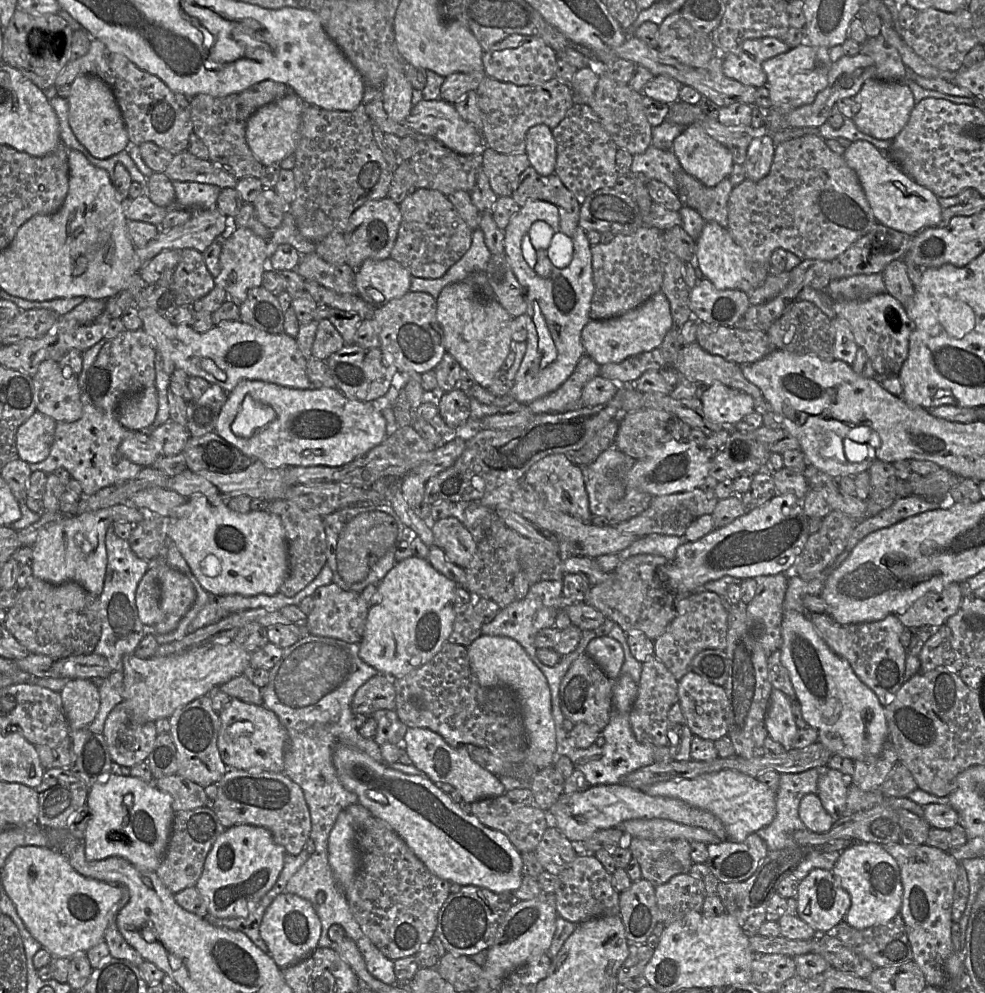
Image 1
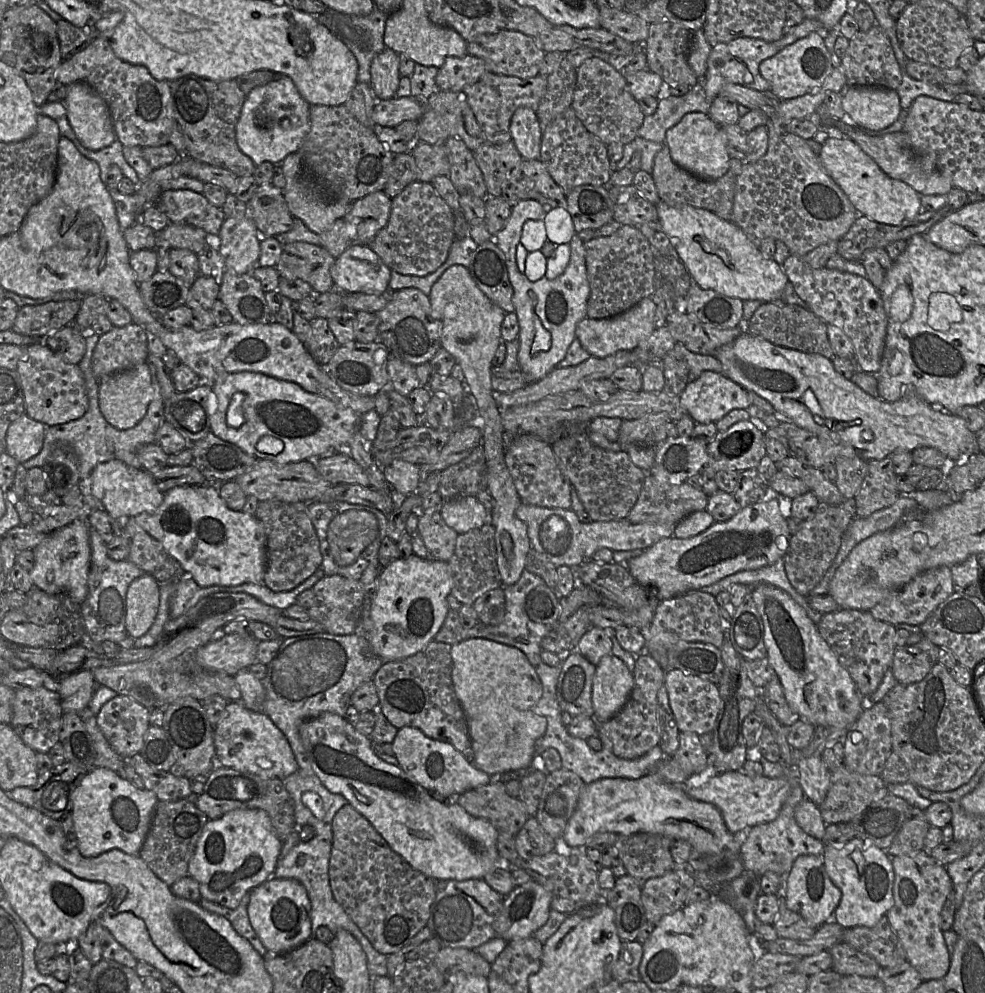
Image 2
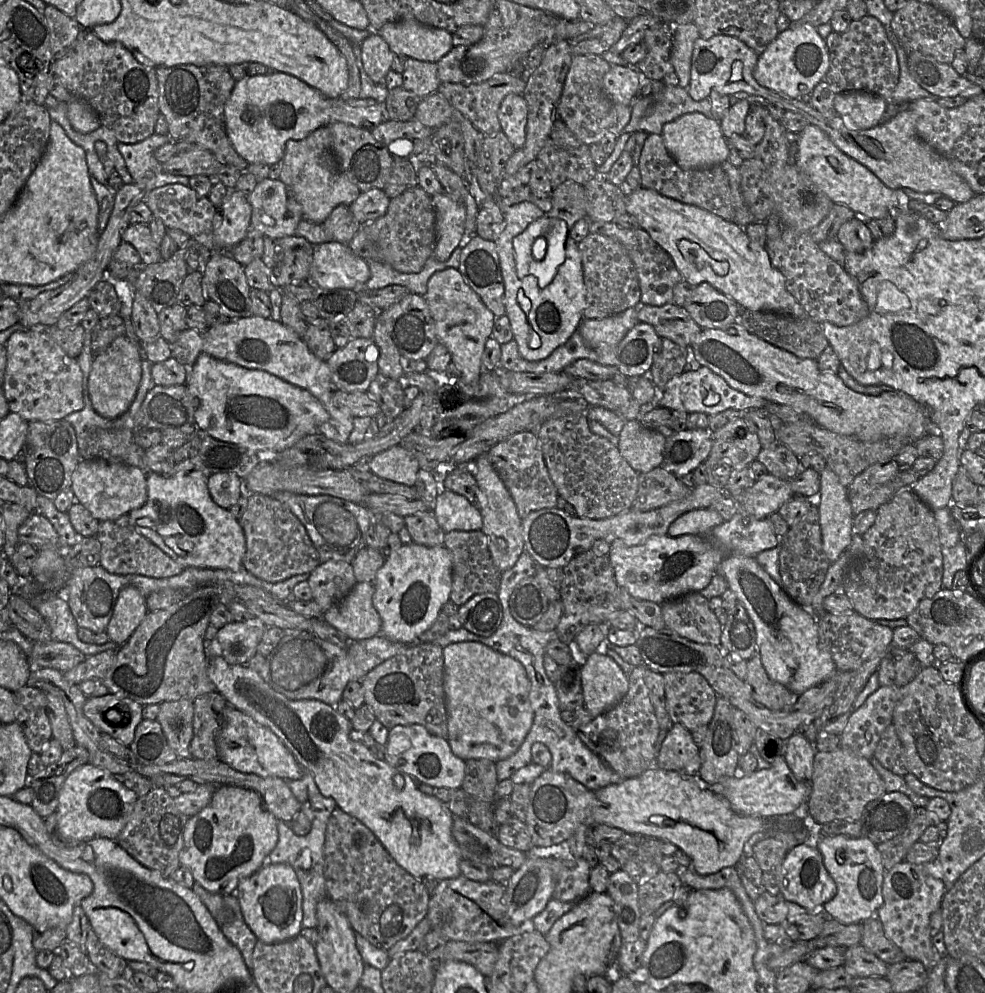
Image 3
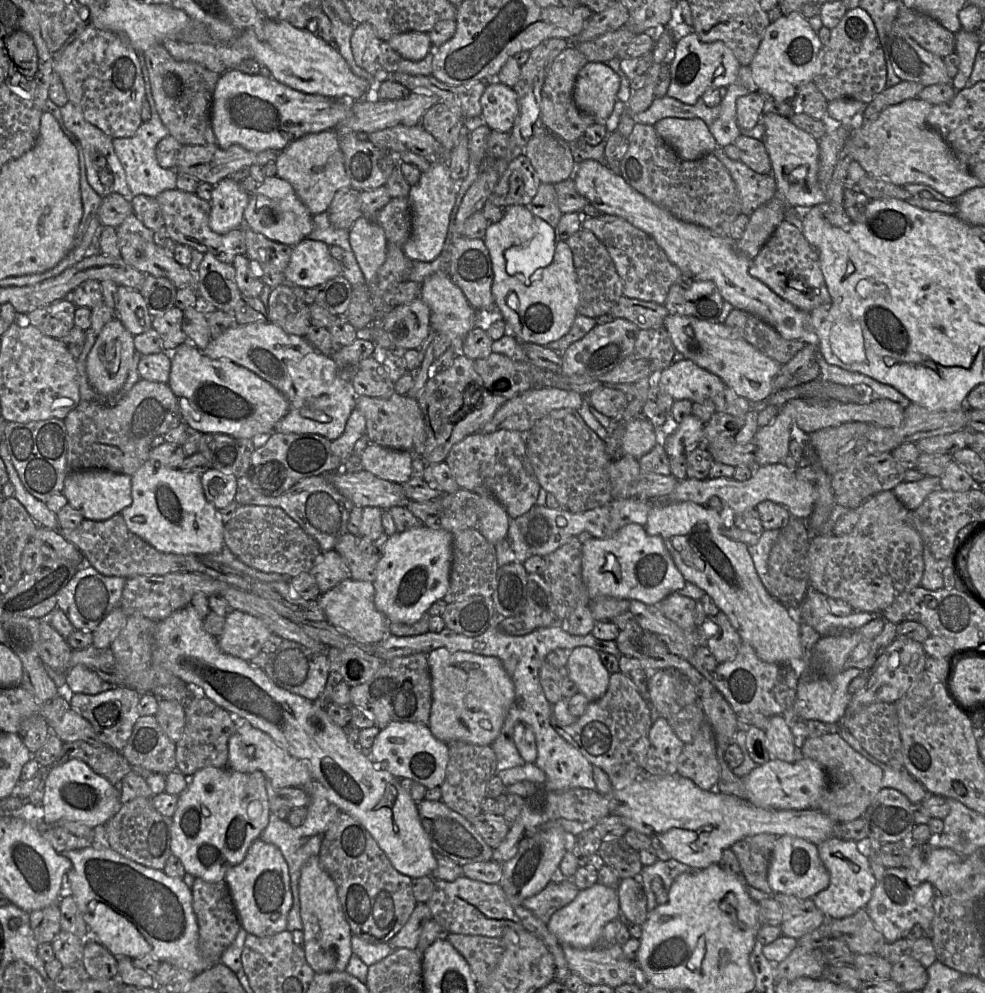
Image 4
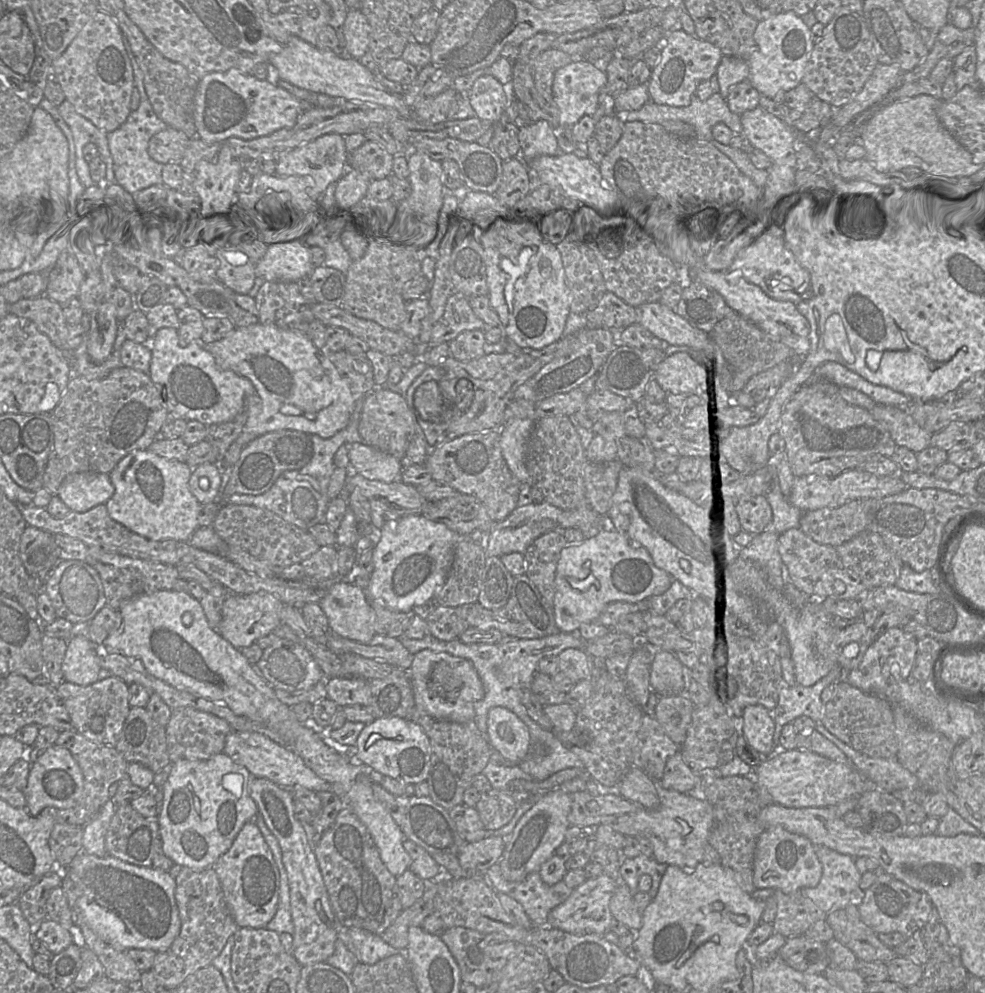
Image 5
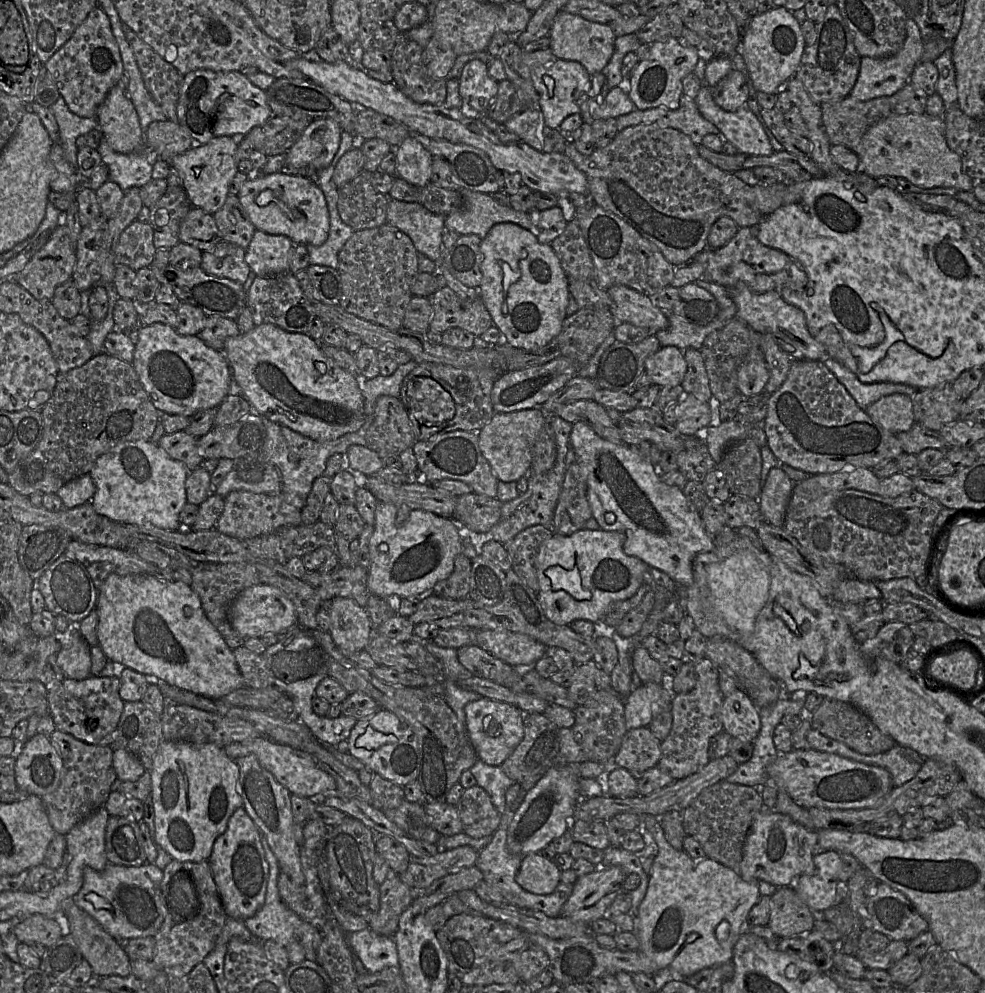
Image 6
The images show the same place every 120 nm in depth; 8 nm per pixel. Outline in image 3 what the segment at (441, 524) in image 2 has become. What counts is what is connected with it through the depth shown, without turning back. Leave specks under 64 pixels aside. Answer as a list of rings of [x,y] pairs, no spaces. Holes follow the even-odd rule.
[[[432,511],[406,516],[404,522],[414,543],[427,547],[444,545],[445,532]]]

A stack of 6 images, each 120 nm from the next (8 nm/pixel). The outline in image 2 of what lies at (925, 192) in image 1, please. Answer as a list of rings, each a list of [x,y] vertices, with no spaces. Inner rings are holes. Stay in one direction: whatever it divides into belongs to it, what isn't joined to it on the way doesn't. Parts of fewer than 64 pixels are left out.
[[[826,138],[818,156],[824,169],[846,194],[859,215],[882,224],[899,225],[915,218],[923,210],[917,191],[908,184],[889,177],[850,138]]]

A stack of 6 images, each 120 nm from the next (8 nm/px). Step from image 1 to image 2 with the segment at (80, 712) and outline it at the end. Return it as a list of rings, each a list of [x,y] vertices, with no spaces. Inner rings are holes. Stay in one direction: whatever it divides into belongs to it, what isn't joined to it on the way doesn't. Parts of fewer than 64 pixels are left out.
[[[81,669],[69,673],[59,680],[58,694],[63,713],[84,711],[90,704],[93,692],[94,677],[91,670]]]

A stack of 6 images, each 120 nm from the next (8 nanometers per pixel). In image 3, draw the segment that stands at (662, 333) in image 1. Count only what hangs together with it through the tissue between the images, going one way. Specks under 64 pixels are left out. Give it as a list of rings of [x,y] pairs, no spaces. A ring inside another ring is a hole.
[[[629,308],[603,319],[583,319],[579,330],[587,345],[597,349],[617,345],[638,323],[637,308]]]

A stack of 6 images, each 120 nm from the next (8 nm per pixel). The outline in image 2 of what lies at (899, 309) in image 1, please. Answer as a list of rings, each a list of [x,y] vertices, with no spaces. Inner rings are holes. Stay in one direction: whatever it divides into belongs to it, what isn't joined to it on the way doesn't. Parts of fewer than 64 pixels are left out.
[[[790,254],[781,267],[794,292],[807,304],[807,307],[825,323],[840,328],[851,339],[857,371],[877,373],[881,367],[888,325],[888,315],[878,289],[866,277],[827,267],[814,269],[802,257],[795,254]]]

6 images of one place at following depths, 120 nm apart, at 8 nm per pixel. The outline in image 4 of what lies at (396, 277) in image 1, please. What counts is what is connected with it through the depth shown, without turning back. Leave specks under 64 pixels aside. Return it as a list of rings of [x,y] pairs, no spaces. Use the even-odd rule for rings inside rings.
[[[304,238],[293,246],[285,279],[290,285],[317,287],[342,276],[342,270],[342,263],[331,256],[329,245]]]

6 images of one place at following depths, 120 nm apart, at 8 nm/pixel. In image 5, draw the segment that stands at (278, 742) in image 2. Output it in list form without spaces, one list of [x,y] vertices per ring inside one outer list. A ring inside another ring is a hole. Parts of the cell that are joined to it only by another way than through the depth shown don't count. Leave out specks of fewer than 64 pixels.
[[[231,732],[223,751],[235,763],[246,767],[254,777],[266,778],[285,788],[306,788],[314,792],[331,791],[330,784],[310,769],[303,759],[268,737],[253,732]]]

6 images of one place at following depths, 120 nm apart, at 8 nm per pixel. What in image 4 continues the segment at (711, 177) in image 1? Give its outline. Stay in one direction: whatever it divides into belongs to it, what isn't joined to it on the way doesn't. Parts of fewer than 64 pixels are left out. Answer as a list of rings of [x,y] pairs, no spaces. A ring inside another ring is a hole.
[[[664,118],[655,125],[658,134],[684,160],[696,160],[718,146],[707,124],[699,119]]]

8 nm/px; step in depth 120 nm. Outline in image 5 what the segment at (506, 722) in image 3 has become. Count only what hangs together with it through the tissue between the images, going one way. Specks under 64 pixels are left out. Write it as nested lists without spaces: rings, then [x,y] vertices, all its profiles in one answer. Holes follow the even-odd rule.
[[[425,649],[413,655],[409,676],[416,707],[438,720],[472,723],[475,704],[485,694],[483,683],[470,660],[447,652]]]

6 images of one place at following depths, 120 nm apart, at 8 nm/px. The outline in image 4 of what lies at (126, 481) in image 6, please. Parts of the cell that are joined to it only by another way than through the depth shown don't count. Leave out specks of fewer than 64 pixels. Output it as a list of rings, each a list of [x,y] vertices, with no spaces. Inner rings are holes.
[[[148,460],[132,476],[132,504],[121,511],[131,532],[164,553],[204,555],[218,553],[225,546],[222,517],[214,505],[206,499],[200,474],[180,468],[168,468]]]

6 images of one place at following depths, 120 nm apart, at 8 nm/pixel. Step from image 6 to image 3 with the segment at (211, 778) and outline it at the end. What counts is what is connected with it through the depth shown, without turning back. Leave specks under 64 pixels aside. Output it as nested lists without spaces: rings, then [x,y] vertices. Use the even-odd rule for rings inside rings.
[[[221,785],[213,794],[210,804],[189,817],[184,829],[184,846],[179,854],[180,863],[210,893],[222,896],[235,894],[240,880],[253,875],[267,863],[278,842],[277,821],[258,792],[234,785]]]

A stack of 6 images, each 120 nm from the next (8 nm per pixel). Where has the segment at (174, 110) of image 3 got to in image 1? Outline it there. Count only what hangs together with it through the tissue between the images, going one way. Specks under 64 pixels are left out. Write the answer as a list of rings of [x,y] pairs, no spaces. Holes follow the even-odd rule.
[[[200,93],[189,98],[193,133],[206,145],[209,151],[209,160],[224,169],[237,180],[246,177],[260,178],[265,170],[250,151],[246,138],[246,122],[239,119],[238,94],[229,94],[224,97],[213,97]]]

